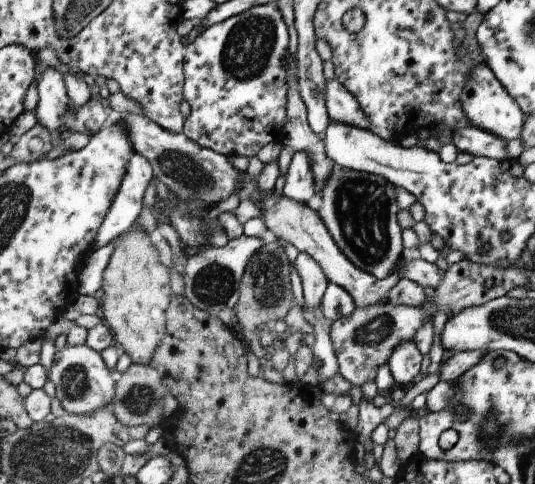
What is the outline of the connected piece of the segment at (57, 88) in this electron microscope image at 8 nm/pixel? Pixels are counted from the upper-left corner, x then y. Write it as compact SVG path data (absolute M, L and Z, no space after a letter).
M53 67L47 68L46 71L41 73L37 81L37 88L39 101L35 111L39 119L38 124L48 129L53 135L57 134L59 136L59 133L66 133L67 136L69 136L70 134L79 132L91 137L95 136L95 134L103 128L103 124L107 122L107 118L109 118L111 112L113 112L109 100L99 95L97 95L96 98L92 98L81 108L74 109L72 107L70 94L68 93L65 74L57 72Z

